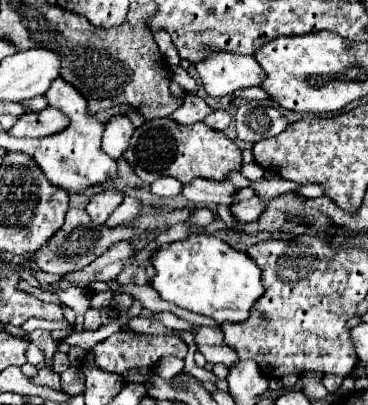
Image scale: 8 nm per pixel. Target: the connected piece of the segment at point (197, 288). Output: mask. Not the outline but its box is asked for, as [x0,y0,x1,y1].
[151,235,263,325]

